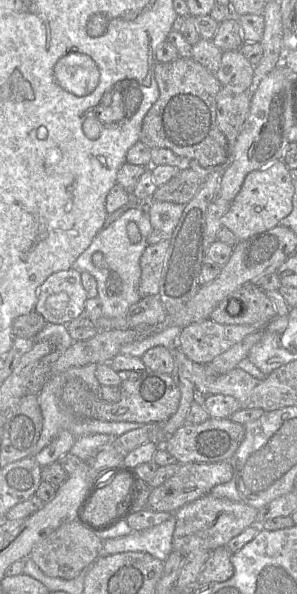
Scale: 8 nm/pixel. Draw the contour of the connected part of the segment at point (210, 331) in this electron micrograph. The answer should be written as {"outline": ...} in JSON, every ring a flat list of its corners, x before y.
{"outline":[[204,319,182,328,178,347,191,361,207,365,246,336,265,326,219,324]]}

